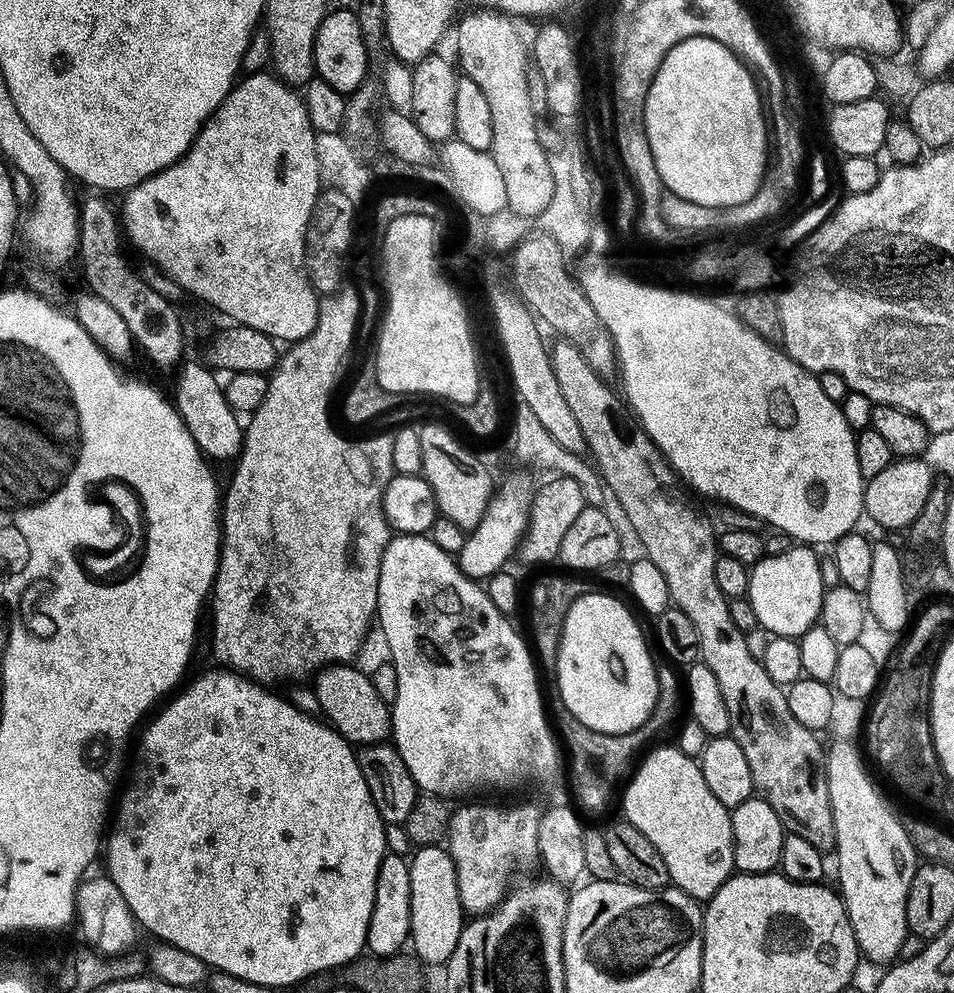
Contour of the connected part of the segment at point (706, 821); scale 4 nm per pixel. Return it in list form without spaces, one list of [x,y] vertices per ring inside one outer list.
[[[675,746],[655,748],[639,761],[627,781],[629,784],[624,792],[623,819],[637,827],[654,844],[655,850],[666,862],[669,878],[675,887],[697,902],[707,902],[733,875],[736,866],[731,811],[711,793],[701,765],[693,757],[682,754]]]

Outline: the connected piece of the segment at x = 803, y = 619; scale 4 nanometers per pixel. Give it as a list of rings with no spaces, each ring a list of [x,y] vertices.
[[[792,546],[785,552],[765,555],[764,559],[751,565],[748,578],[748,595],[758,625],[772,636],[799,638],[820,619],[820,607],[826,591],[820,573],[819,555],[815,556],[808,546]]]

